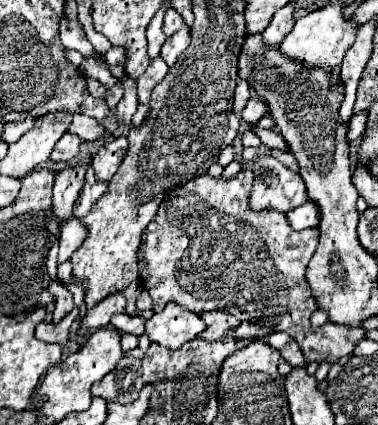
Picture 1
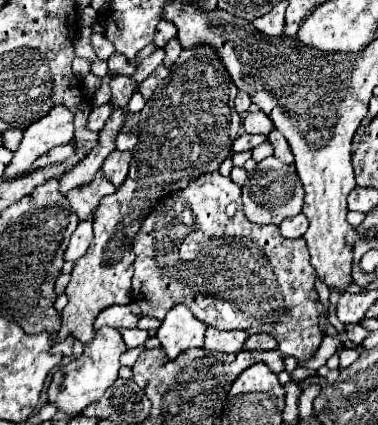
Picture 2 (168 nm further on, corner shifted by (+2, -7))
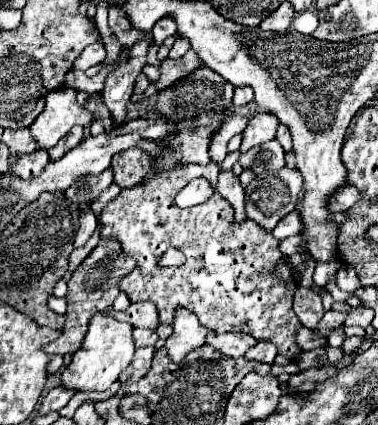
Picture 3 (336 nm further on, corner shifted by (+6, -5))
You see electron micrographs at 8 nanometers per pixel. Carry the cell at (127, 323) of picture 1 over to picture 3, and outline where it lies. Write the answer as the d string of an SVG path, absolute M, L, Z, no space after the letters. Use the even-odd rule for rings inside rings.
M134 329L132 331L134 337L134 345L136 347L146 347L146 345L154 345L158 341L158 335L152 329Z

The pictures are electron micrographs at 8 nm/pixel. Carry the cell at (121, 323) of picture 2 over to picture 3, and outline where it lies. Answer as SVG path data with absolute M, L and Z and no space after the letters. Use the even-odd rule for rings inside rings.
M134 303L122 313L116 313L116 311L102 311L102 313L112 315L120 321L126 321L132 327L148 327L148 329L158 327L158 311L152 303Z

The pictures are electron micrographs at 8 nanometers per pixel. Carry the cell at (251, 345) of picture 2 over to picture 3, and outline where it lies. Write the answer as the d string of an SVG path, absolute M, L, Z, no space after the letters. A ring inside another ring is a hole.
M258 341L254 345L254 349L248 349L244 355L248 361L264 361L264 363L272 363L276 357L276 349L274 343L270 341Z

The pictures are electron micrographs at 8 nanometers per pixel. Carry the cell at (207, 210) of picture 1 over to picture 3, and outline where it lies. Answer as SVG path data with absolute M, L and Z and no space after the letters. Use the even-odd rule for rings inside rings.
M210 161L208 165L184 165L178 169L172 169L168 173L152 175L150 179L138 183L136 187L122 189L116 199L112 199L100 217L102 223L102 237L114 237L120 241L122 249L128 251L136 259L136 269L126 275L126 279L120 281L120 289L130 297L132 303L150 301L158 307L158 317L162 323L172 319L172 313L178 305L190 309L196 313L198 321L214 331L214 333L226 333L226 331L244 331L256 339L268 339L278 345L278 355L284 355L288 359L298 359L302 349L296 345L296 333L302 327L298 317L292 311L292 295L296 285L294 279L294 265L286 255L280 251L280 241L272 237L270 231L262 229L262 225L246 219L242 223L234 223L234 209L232 205L218 193L196 207L180 209L176 207L176 193L188 185L190 179L206 177L212 187L218 183L220 165ZM168 247L180 249L186 255L186 263L180 267L162 267L160 257Z

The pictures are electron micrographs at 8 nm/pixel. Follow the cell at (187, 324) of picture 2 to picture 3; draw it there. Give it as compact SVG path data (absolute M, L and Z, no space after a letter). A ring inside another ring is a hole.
M184 307L176 309L174 321L172 321L172 335L166 339L166 349L170 359L176 363L182 361L186 353L204 345L208 333L210 331L198 323L194 313L190 313Z

